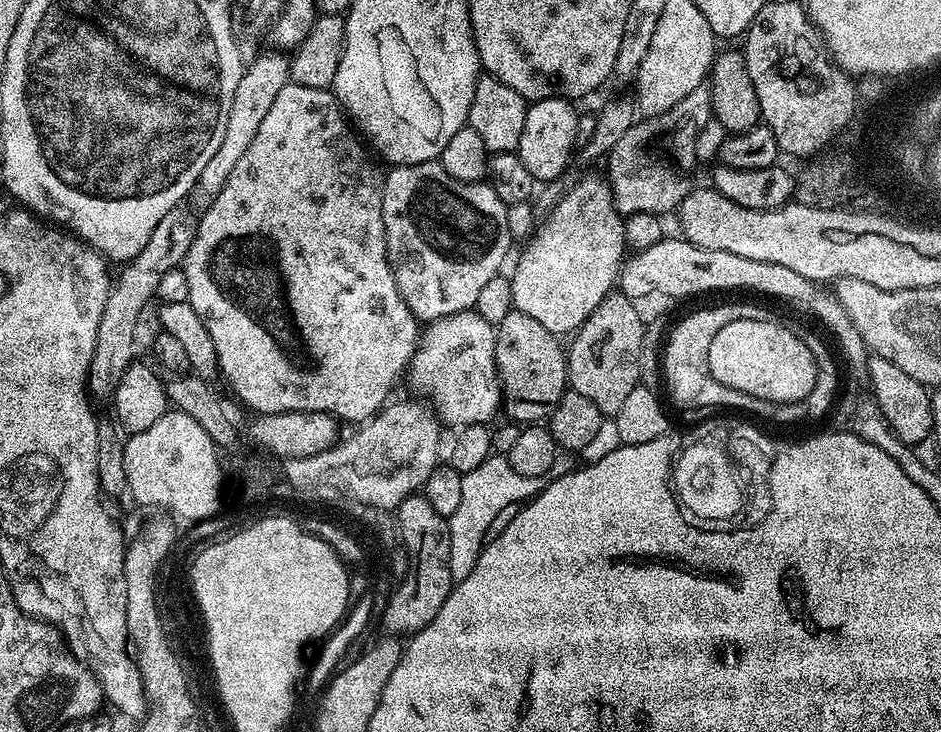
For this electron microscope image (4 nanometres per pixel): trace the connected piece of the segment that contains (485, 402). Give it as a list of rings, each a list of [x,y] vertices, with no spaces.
[[[469,310],[431,321],[421,331],[416,352],[408,366],[406,380],[421,392],[421,397],[429,396],[424,398],[430,401],[431,407],[445,425],[488,424],[502,404],[500,377],[496,374],[496,334],[493,325],[488,325],[478,313]]]

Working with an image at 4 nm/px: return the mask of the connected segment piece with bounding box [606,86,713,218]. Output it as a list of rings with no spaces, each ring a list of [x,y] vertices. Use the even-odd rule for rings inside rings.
[[[701,86],[686,94],[686,98],[682,98],[678,106],[666,110],[666,114],[640,118],[630,126],[606,156],[606,179],[621,217],[639,212],[665,214],[671,208],[672,211],[679,209],[694,187],[694,181],[688,175],[692,172],[692,164],[697,163],[694,154],[696,132],[710,119],[713,119],[712,93]]]

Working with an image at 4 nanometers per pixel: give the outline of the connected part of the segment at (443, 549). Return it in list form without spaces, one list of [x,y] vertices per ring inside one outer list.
[[[422,494],[405,497],[394,509],[394,516],[400,523],[400,536],[405,551],[408,552],[408,572],[403,580],[395,585],[396,593],[388,600],[384,608],[385,633],[396,638],[421,632],[442,610],[442,602],[451,594],[454,581],[450,574],[450,534],[445,517],[430,506]]]

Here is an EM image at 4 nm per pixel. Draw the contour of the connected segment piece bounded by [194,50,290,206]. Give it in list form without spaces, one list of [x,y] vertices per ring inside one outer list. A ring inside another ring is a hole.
[[[280,50],[268,51],[272,52],[264,52],[261,56],[254,57],[252,64],[250,60],[238,82],[238,90],[234,90],[234,102],[230,102],[230,118],[226,118],[226,130],[222,134],[222,142],[219,144],[218,150],[214,150],[210,162],[206,162],[202,174],[196,179],[194,197],[196,196],[200,206],[211,204],[212,199],[220,193],[226,178],[230,178],[234,166],[238,166],[242,154],[246,154],[250,142],[254,142],[254,134],[258,134],[258,126],[262,126],[262,118],[266,118],[266,114],[270,111],[270,106],[274,103],[278,90],[282,90],[282,86],[286,86],[290,82],[289,57]]]

